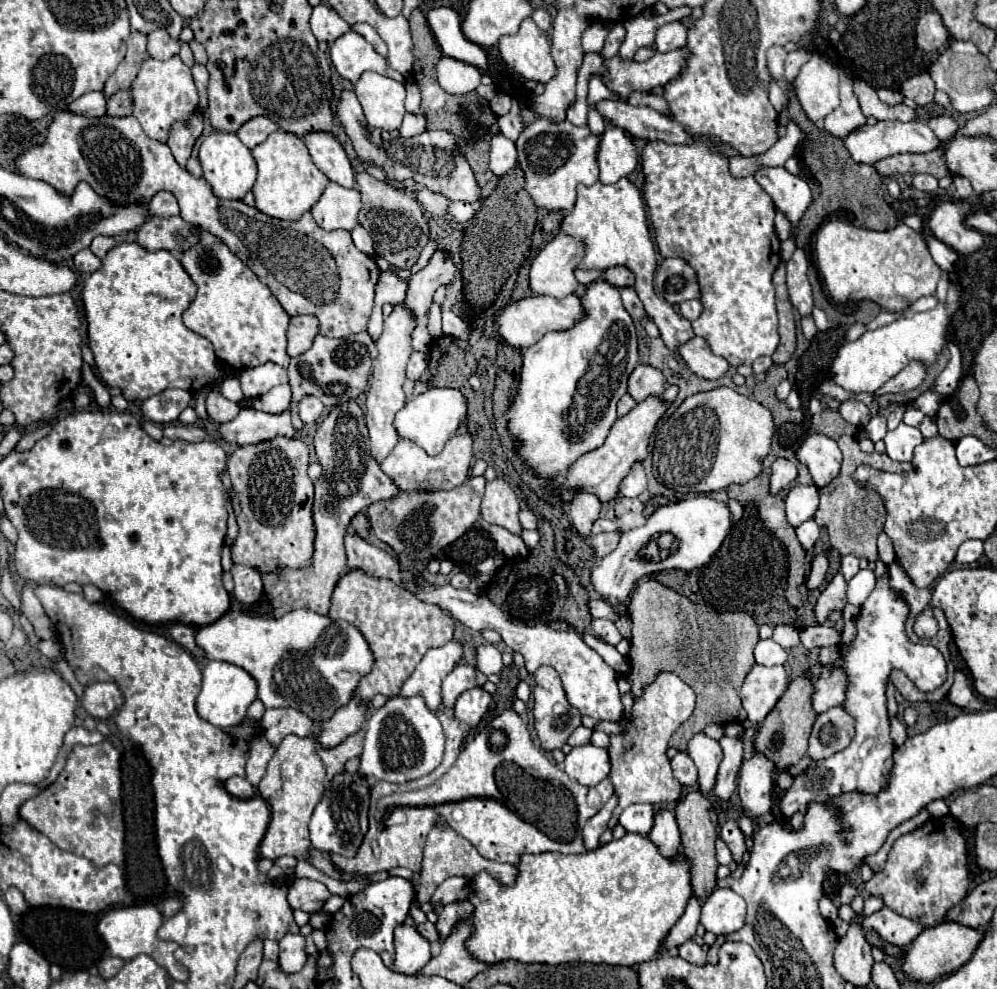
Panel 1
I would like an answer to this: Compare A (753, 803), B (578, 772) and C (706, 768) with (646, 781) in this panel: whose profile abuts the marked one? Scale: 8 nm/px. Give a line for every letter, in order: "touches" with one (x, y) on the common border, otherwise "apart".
A: apart
B: touches (610, 762)
C: apart

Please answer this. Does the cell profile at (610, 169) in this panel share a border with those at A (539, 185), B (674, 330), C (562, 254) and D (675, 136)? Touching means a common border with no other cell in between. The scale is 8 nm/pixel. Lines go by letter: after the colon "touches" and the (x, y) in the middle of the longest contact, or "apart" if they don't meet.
A: touches (595, 158)
B: touches (611, 184)
C: apart
D: touches (619, 127)

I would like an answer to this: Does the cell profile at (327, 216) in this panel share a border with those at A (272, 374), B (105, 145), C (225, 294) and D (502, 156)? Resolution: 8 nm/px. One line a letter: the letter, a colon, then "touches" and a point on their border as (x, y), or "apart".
A: apart
B: touches (327, 229)
C: apart
D: apart

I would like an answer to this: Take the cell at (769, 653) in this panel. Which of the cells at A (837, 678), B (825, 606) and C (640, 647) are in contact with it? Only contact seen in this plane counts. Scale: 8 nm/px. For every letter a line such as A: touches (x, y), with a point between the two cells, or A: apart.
A: apart
B: apart
C: touches (753, 651)

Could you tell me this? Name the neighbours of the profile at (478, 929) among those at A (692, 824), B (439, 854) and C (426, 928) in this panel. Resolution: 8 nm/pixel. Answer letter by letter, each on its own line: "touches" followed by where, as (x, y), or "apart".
A: touches (689, 872)
B: touches (496, 876)
C: apart

